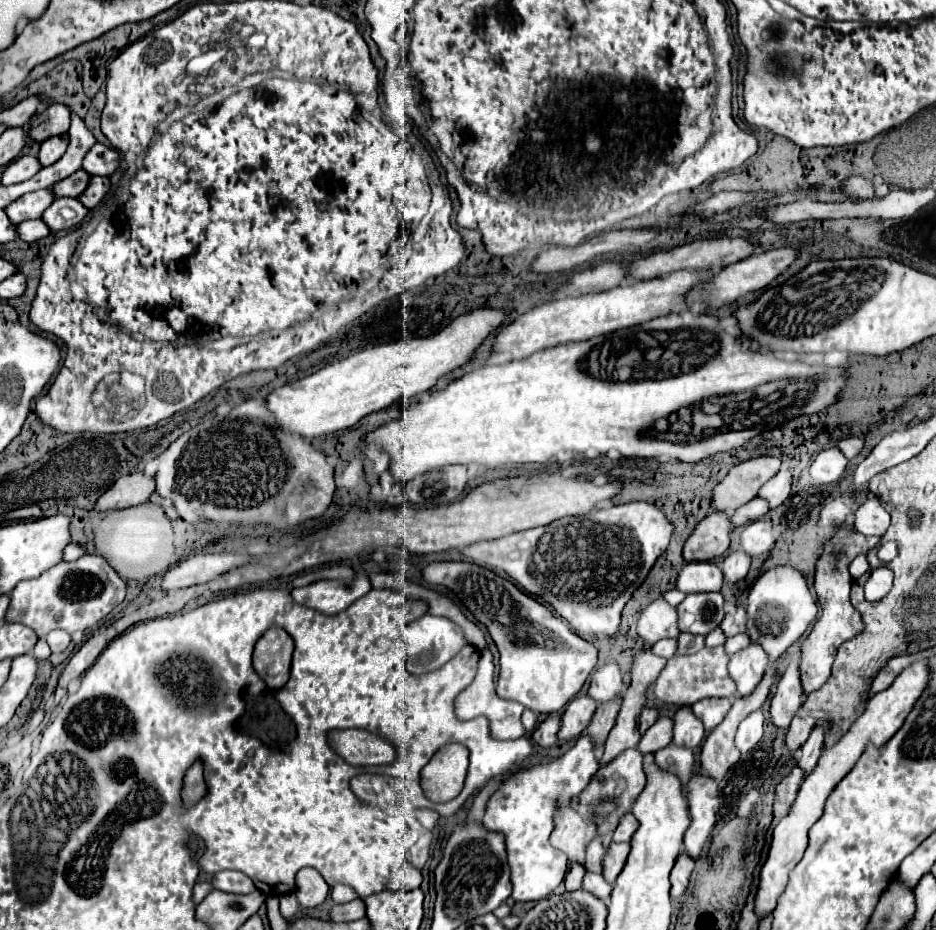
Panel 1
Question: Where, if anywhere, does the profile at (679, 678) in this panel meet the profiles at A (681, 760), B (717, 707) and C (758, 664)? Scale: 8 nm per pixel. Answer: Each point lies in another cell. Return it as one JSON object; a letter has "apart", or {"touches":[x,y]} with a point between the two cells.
{"A":"apart","B":{"touches":[711,697]},"C":{"touches":[731,677]}}

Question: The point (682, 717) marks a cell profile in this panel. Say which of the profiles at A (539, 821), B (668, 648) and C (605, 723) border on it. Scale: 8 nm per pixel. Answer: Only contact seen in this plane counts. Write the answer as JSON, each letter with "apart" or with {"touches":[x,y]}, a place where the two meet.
{"A":"apart","B":"apart","C":"apart"}

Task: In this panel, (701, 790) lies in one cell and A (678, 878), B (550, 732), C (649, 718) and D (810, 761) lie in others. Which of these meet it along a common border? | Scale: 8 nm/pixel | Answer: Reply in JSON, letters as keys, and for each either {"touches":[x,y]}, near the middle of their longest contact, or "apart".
{"A":{"touches":[690,857]},"B":"apart","C":"apart","D":"apart"}

